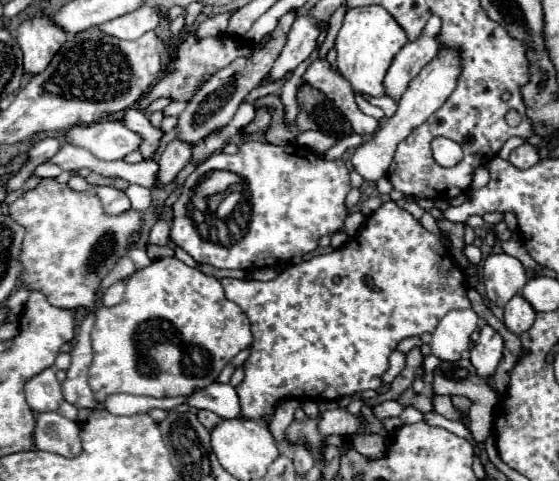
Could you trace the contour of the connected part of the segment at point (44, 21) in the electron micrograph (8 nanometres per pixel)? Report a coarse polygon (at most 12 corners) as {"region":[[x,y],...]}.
{"region":[[49,16],[19,26],[25,74],[37,76],[67,42]]}

